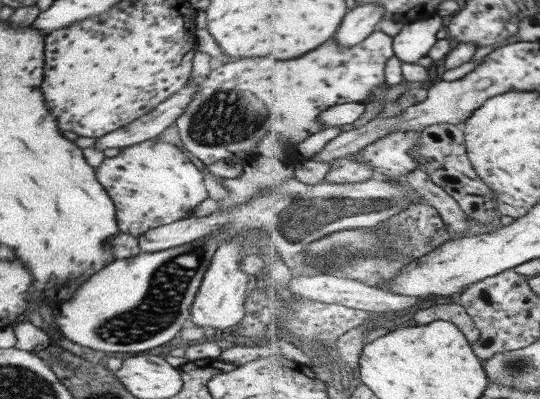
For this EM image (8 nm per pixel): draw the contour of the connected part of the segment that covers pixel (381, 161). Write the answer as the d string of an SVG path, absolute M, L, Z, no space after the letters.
M394 131L360 151L359 161L374 168L377 180L410 174L420 167L419 161L410 153L420 142L420 132Z

